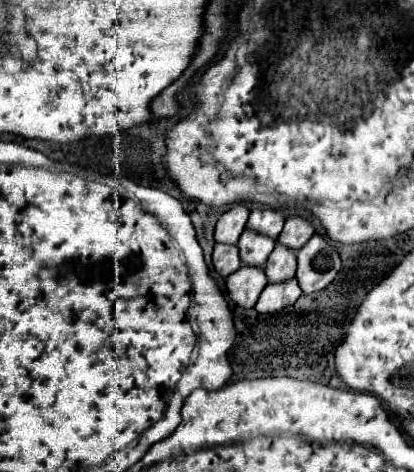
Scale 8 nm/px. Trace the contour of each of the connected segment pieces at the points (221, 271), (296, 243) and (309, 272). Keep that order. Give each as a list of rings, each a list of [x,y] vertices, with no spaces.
[[[218,243],[214,247],[214,253],[212,253],[212,265],[216,269],[218,275],[222,277],[228,277],[230,273],[238,271],[240,267],[240,259],[238,259],[238,247],[236,245],[226,245],[226,243]]]
[[[294,213],[294,215],[290,215],[286,219],[286,225],[284,225],[278,241],[288,245],[290,249],[298,251],[312,235],[314,235],[312,221],[306,215],[302,215],[302,213]]]
[[[314,235],[300,251],[298,251],[298,271],[296,279],[306,295],[322,291],[332,283],[336,273],[340,271],[342,261],[334,245],[322,237]]]

